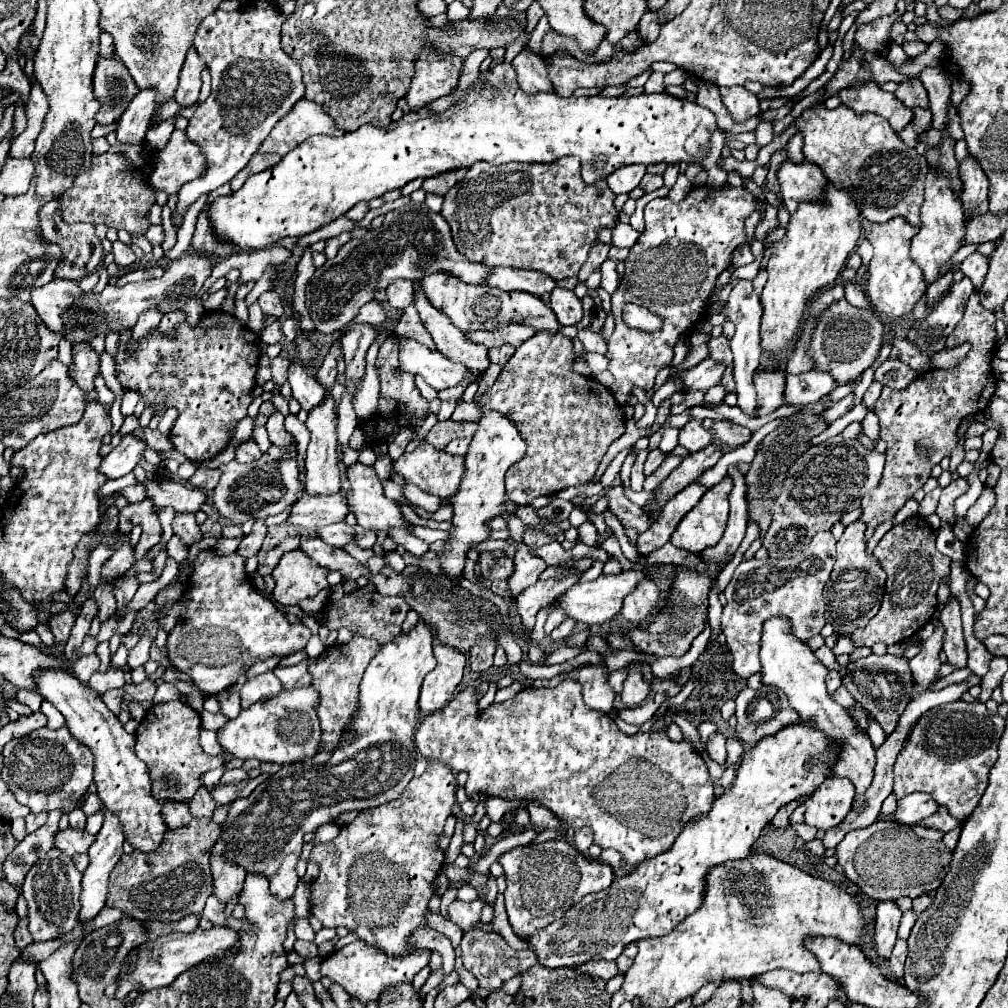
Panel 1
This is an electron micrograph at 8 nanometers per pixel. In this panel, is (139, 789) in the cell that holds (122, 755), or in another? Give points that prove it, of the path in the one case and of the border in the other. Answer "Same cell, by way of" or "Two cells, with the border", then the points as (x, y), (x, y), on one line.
Same cell, by way of (138, 771), (137, 790)

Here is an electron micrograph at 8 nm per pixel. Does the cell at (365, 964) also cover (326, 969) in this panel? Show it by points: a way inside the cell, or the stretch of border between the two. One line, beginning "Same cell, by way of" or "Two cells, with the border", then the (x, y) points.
Same cell, by way of (352, 968)

